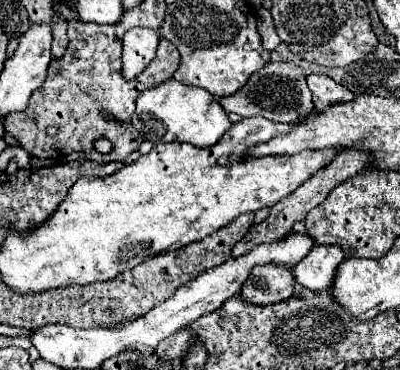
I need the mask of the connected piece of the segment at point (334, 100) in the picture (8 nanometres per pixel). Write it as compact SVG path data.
M310 74L308 88L312 90L312 102L316 110L326 110L332 104L340 104L342 100L354 100L356 96L344 86L336 84L332 78L324 74Z

